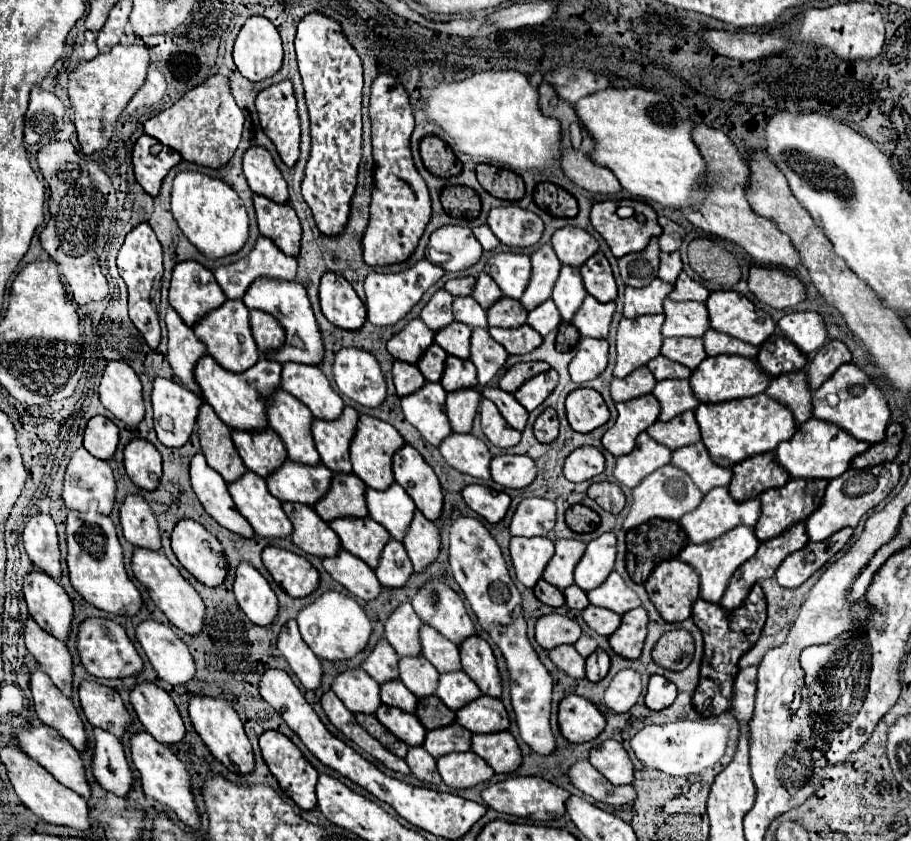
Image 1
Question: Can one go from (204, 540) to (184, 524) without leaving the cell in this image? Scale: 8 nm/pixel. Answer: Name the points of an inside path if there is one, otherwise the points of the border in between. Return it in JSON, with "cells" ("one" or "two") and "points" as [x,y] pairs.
{"cells":"one","points":[[196,532]]}

